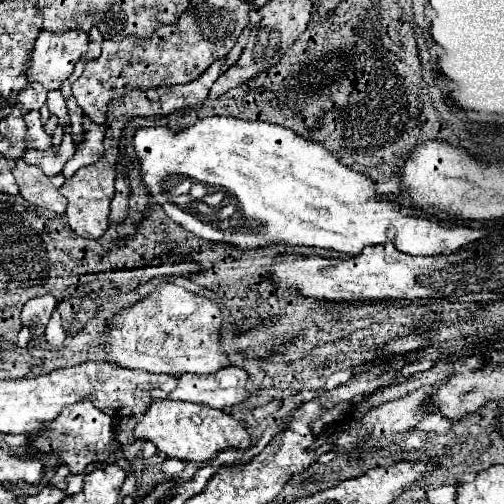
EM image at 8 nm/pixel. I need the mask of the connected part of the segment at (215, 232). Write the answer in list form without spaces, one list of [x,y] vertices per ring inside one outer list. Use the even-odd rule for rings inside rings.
[[[205,117],[199,119],[195,125],[189,125],[185,129],[171,129],[169,125],[159,125],[159,127],[139,127],[133,135],[133,147],[135,147],[135,155],[137,161],[141,165],[141,181],[147,185],[147,189],[151,191],[151,197],[163,207],[163,211],[175,219],[181,227],[185,227],[187,231],[207,239],[207,241],[221,241],[221,243],[231,243],[237,245],[239,249],[257,249],[269,243],[277,243],[277,241],[285,241],[285,243],[293,243],[293,245],[307,245],[307,247],[323,247],[323,249],[333,249],[345,255],[359,255],[363,247],[367,245],[379,245],[379,243],[387,243],[390,241],[395,243],[395,247],[407,255],[439,255],[439,253],[453,253],[459,247],[473,243],[477,239],[481,239],[485,235],[485,231],[481,229],[469,229],[469,227],[445,227],[441,223],[429,221],[429,219],[419,219],[413,223],[411,231],[407,229],[405,235],[405,215],[399,211],[399,205],[395,202],[387,200],[379,200],[379,193],[375,191],[375,183],[363,175],[357,175],[355,171],[347,169],[345,165],[341,165],[337,161],[335,155],[331,155],[325,147],[321,147],[315,141],[307,141],[299,135],[295,135],[291,129],[285,129],[281,125],[271,125],[265,121],[241,121],[241,119],[233,119],[233,117]]]

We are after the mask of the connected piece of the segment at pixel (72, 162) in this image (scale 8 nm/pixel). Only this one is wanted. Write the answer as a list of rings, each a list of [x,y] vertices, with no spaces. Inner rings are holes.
[[[85,117],[85,139],[77,147],[77,153],[73,155],[73,159],[69,159],[63,167],[63,175],[67,179],[73,177],[77,169],[95,163],[103,155],[103,135],[105,135],[105,127],[95,125],[89,117]]]

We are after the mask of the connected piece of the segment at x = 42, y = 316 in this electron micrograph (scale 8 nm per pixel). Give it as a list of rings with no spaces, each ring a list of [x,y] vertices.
[[[49,293],[49,295],[41,295],[41,297],[33,297],[23,305],[21,311],[21,323],[27,325],[31,329],[31,335],[41,335],[47,327],[47,321],[51,319],[51,313],[57,305],[57,299]]]

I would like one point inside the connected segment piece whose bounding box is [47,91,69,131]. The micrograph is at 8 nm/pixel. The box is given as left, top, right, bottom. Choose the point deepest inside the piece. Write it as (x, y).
(55, 102)

